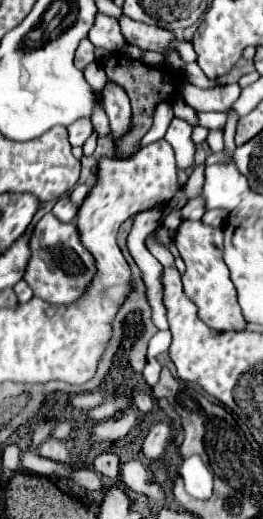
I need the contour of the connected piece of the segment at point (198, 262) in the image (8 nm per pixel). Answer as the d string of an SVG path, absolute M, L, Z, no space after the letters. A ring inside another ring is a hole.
M185 220L177 230L175 244L187 266L183 288L187 296L197 304L199 318L215 330L243 330L247 322L243 322L235 286L231 284L227 266L223 264L223 230L209 226L203 220Z

